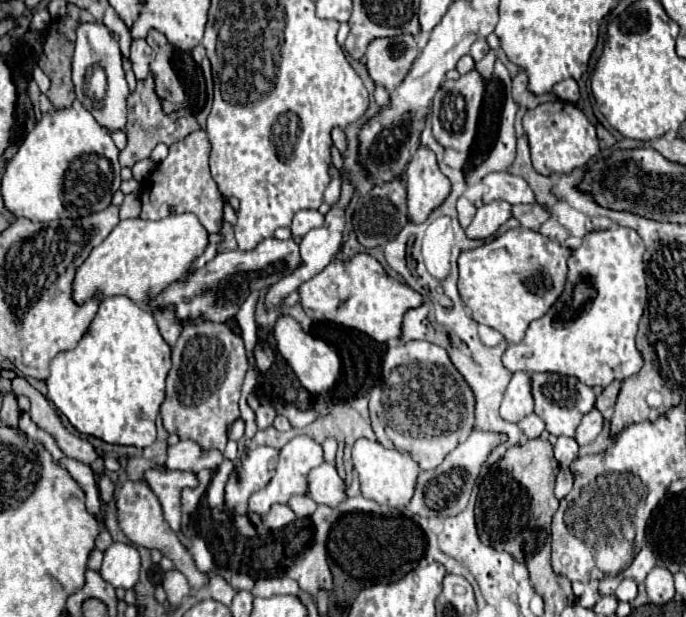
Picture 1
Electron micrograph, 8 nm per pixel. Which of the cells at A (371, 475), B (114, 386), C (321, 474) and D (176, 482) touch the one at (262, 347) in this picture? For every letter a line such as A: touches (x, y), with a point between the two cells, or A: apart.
A: apart
B: touches (165, 381)
C: apart
D: apart

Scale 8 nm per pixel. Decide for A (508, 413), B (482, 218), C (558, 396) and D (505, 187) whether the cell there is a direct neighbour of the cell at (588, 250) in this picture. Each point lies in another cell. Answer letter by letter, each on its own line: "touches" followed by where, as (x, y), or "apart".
A: touches (521, 371)
B: apart
C: touches (563, 375)
D: apart

